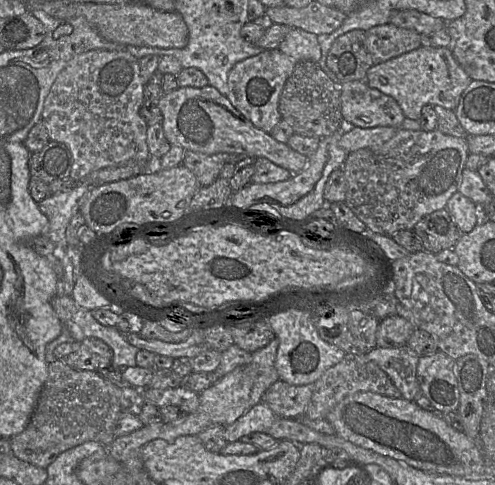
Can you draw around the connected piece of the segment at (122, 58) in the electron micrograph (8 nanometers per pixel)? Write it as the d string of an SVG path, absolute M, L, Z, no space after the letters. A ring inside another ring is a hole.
M90 50L75 56L59 73L42 112L50 140L65 144L73 157L70 177L84 179L94 171L127 162L148 162L148 124L140 114L145 83L139 59L127 51Z

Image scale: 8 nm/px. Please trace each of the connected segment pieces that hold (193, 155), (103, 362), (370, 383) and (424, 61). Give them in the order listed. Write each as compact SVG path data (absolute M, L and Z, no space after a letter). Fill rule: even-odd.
M185 151L183 163L197 178L201 187L212 184L223 166L230 160L231 154L217 153L206 155L193 151Z
M89 337L80 342L79 348L63 360L76 370L98 371L112 362L113 351L101 339Z
M345 353L339 363L326 369L314 383L314 391L305 408L304 415L312 420L326 419L328 413L336 404L347 396L357 392L374 392L390 398L401 398L400 391L375 362L369 360L365 354L356 355Z
M420 46L386 62L375 64L369 68L365 78L369 87L395 99L405 117L417 121L425 105L455 110L471 81L450 48L429 46Z

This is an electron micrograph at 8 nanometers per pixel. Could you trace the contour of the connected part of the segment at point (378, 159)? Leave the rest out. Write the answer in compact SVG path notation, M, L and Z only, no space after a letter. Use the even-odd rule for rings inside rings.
M397 129L395 135L379 147L348 153L341 166L347 181L345 204L374 233L392 236L399 230L413 230L424 216L445 208L450 197L458 191L469 154L464 138L443 134L438 129Z

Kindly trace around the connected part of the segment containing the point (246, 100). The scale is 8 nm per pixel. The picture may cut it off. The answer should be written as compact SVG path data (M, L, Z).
M267 49L256 56L240 61L229 72L226 97L232 106L255 127L270 133L282 120L278 109L279 98L296 64L295 60L279 49Z

